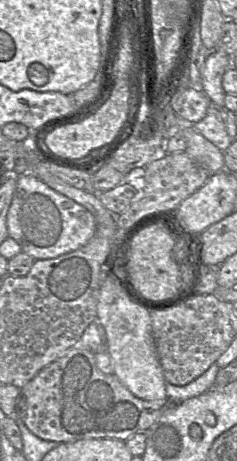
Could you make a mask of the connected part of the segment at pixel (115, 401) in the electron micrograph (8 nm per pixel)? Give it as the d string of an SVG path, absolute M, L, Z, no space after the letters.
M73 346L65 354L45 366L41 369L24 387L21 388L21 395L17 402L17 416L26 425L32 434L45 441L53 441L57 443L69 443L75 442L82 439L119 439L126 442L134 434L139 431L147 431L159 417L172 405L179 403L173 403L170 399L159 400L159 401L146 401L134 396L115 376L115 374L104 374L102 373L95 364L95 354L88 349L82 347Z

